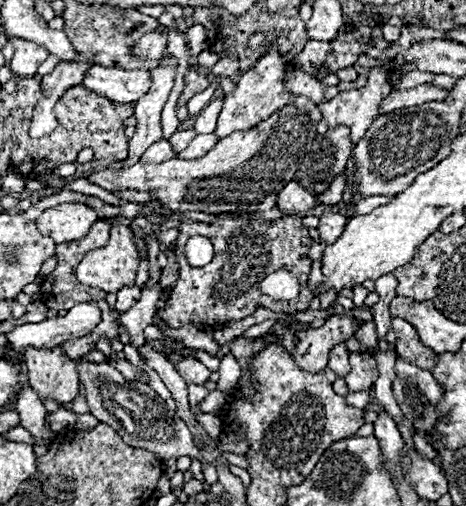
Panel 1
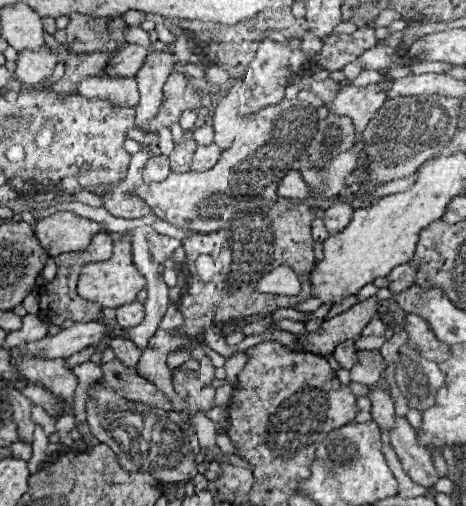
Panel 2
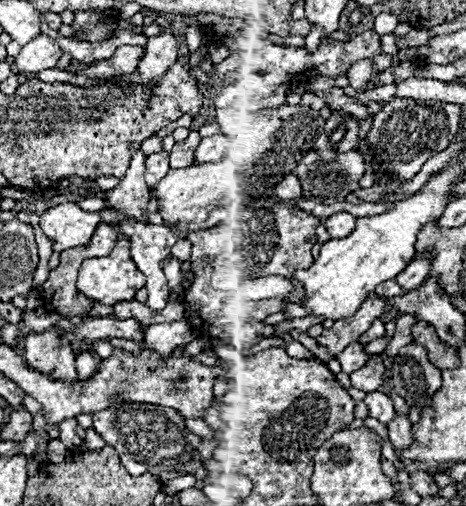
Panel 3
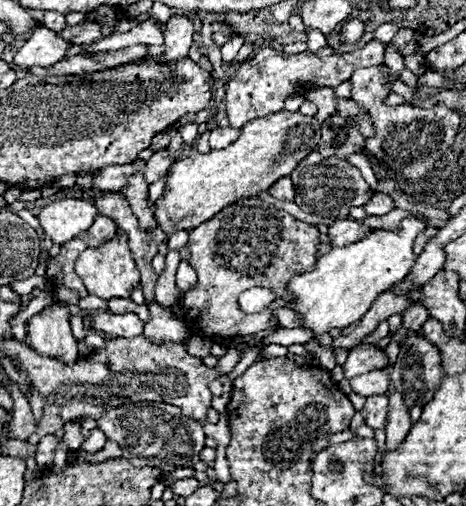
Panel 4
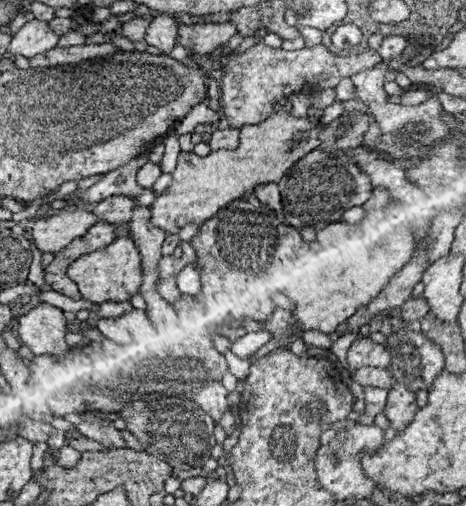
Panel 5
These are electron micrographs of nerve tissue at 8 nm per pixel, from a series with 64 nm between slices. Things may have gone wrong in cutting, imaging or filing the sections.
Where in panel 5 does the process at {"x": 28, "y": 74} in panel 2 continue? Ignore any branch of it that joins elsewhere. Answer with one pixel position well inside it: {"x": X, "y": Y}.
{"x": 35, "y": 37}

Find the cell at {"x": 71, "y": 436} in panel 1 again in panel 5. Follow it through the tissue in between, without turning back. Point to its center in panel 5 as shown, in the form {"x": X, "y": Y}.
{"x": 141, "y": 474}

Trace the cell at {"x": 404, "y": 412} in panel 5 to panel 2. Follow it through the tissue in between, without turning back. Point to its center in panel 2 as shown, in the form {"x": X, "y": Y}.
{"x": 417, "y": 462}

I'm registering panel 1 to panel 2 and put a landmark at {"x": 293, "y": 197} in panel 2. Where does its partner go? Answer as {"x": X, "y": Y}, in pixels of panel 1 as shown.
{"x": 292, "y": 207}

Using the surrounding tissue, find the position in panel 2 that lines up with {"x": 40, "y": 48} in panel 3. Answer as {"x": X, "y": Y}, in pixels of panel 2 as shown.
{"x": 40, "y": 53}

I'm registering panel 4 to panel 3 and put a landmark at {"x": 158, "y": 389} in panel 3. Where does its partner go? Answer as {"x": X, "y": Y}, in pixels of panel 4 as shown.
{"x": 153, "y": 385}

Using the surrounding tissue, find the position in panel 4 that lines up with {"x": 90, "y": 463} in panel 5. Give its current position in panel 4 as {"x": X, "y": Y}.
{"x": 80, "y": 479}

